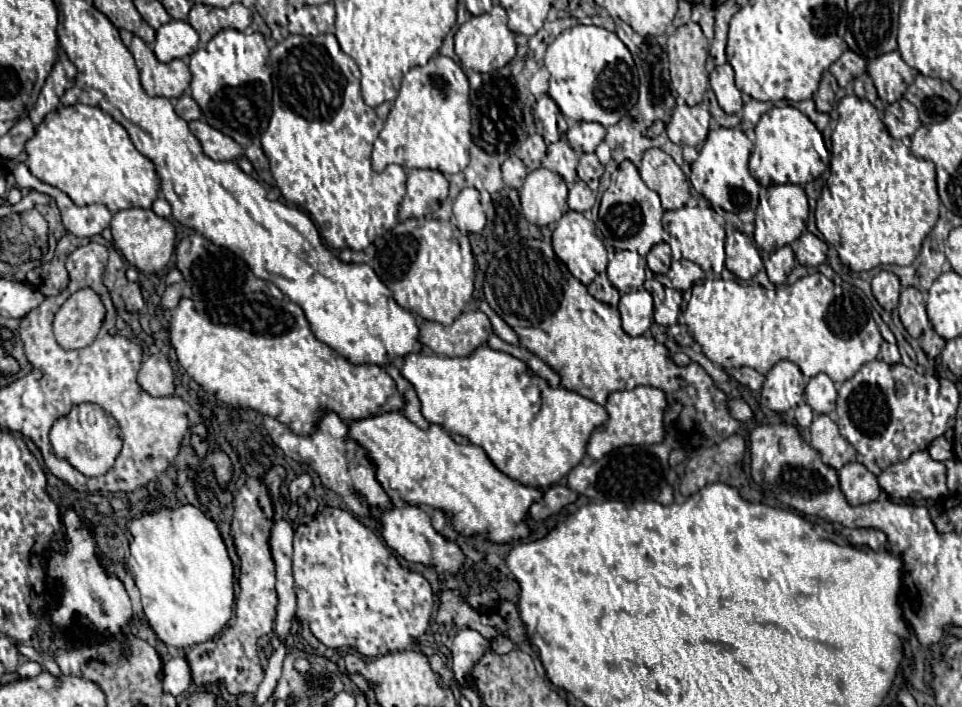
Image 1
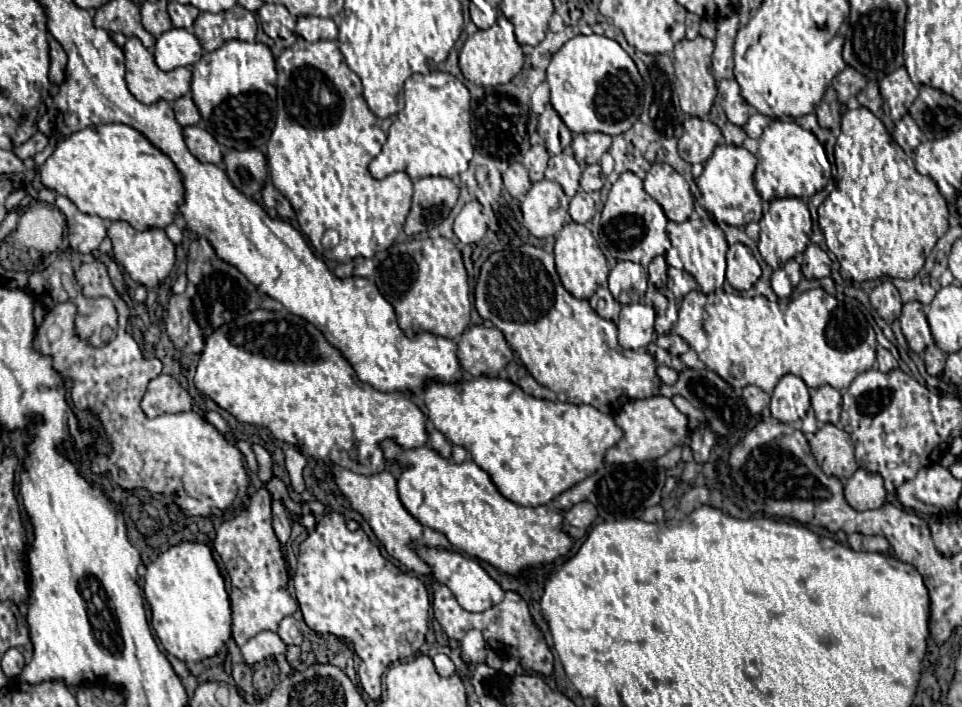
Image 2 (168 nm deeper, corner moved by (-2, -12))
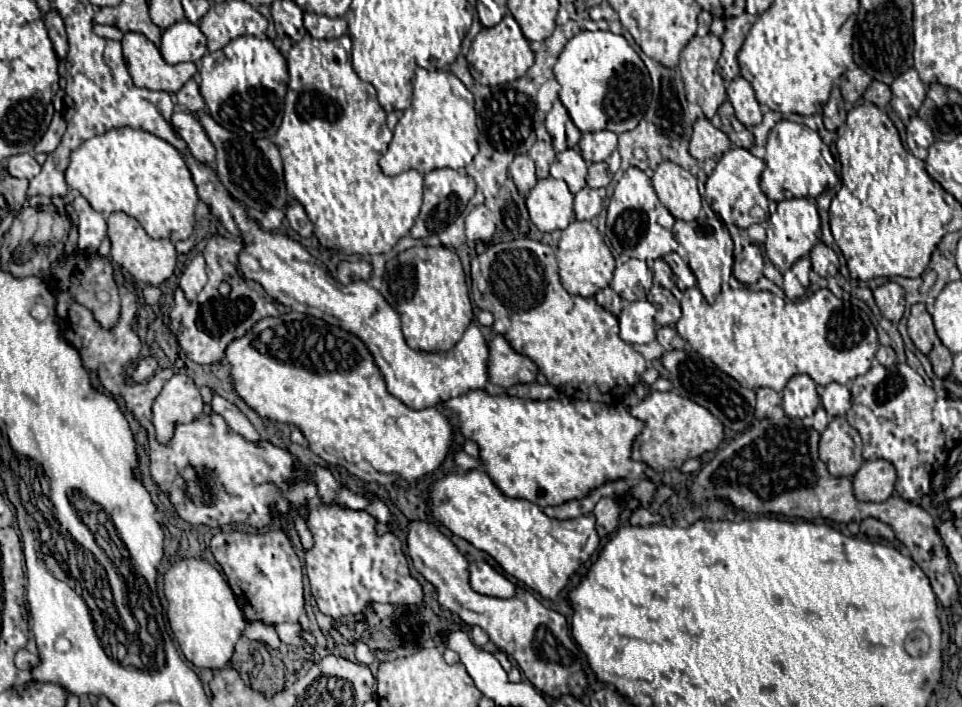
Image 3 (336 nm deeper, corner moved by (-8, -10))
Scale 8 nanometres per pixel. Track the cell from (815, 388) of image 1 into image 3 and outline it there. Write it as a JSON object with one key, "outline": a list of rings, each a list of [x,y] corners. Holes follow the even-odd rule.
{"outline":[[[830,382],[820,392],[828,416],[844,416],[850,410],[850,390],[838,382]]]}

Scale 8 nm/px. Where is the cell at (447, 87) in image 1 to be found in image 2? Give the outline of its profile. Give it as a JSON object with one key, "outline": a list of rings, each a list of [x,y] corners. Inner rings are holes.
{"outline":[[[434,70],[428,76],[412,74],[406,80],[404,86],[404,100],[406,106],[398,112],[394,124],[388,132],[388,142],[382,146],[382,152],[388,156],[386,174],[392,174],[394,170],[406,172],[412,180],[424,178],[424,176],[444,176],[444,178],[456,178],[462,172],[468,170],[468,162],[472,160],[472,130],[470,130],[470,92],[468,88],[452,74]]]}

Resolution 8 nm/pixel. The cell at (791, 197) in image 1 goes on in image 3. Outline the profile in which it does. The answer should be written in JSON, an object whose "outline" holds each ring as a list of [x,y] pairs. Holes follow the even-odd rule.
{"outline":[[[792,198],[777,204],[776,211],[770,216],[767,226],[766,256],[780,270],[786,272],[798,258],[810,254],[812,246],[820,238],[820,218],[813,198]],[[796,226],[796,228],[794,228]],[[806,226],[806,228],[800,228]]]}

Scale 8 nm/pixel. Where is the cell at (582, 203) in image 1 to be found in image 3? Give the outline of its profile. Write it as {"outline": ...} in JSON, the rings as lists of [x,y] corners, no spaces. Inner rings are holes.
{"outline":[[[586,186],[574,196],[574,212],[578,220],[592,220],[600,214],[600,210],[602,210],[602,198],[598,196],[598,190]]]}

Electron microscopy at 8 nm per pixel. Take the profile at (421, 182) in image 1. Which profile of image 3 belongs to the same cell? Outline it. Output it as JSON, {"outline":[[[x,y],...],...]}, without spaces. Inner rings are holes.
{"outline":[[[438,168],[424,176],[424,204],[418,220],[412,226],[412,238],[426,238],[430,234],[440,234],[446,230],[466,208],[468,200],[474,196],[476,182],[468,174],[460,174],[452,168]]]}

